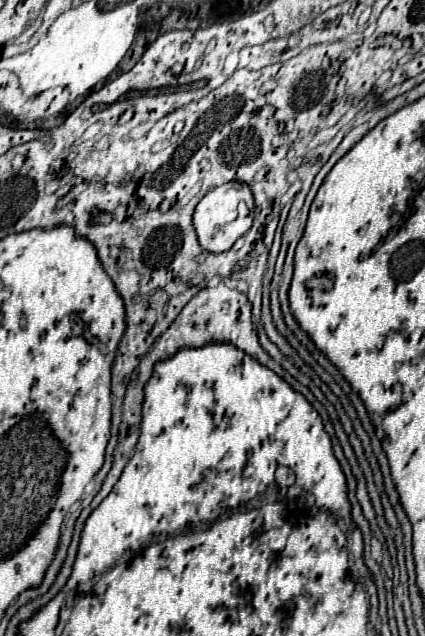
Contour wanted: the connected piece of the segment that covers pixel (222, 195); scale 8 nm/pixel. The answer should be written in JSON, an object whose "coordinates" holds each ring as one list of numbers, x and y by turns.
{"coordinates":[[230,181,206,193,194,211,194,229,200,241,200,247,210,253,224,253,232,249,238,237,242,237,254,219,254,197,246,183]]}

